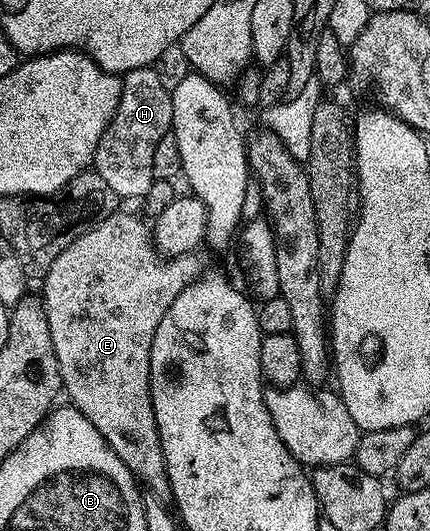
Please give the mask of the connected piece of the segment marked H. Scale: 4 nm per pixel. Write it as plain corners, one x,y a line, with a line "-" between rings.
140,67
125,72
115,117
111,117
103,137
99,137
97,152
93,155
92,166
97,175
107,181
121,201
145,198
154,181
155,145
170,134
173,125
173,96
156,71
153,67

